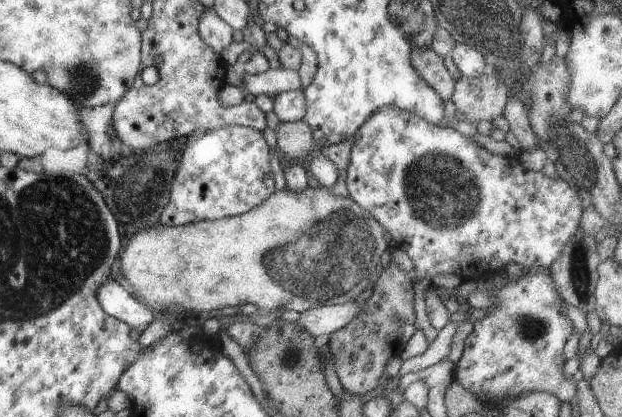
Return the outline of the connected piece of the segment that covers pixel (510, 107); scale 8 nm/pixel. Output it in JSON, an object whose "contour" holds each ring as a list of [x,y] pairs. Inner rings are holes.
{"contour":[[[516,97],[508,98],[502,116],[508,123],[509,131],[518,141],[520,154],[538,147],[539,144],[530,127],[525,105],[520,99],[516,99]]]}

